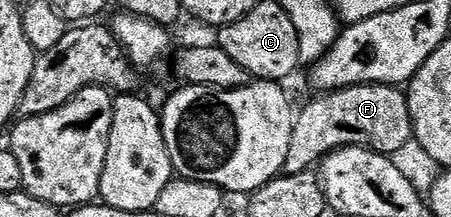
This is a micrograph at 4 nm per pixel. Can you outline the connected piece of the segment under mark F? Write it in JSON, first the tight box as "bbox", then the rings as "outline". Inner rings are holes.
{"bbox":[283,84,414,175],"outline":[[[359,84],[325,92],[295,113],[283,175],[315,169],[325,156],[338,148],[365,145],[375,152],[391,154],[414,139],[408,97],[390,84]]]}

